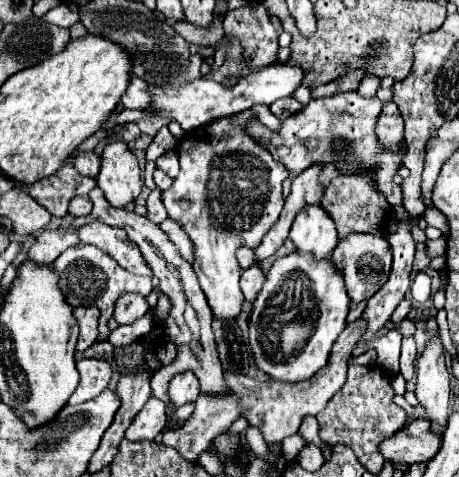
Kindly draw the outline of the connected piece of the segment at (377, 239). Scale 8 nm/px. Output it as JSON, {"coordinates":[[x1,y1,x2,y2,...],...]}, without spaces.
{"coordinates":[[352,232,346,238,338,240,330,258,344,272,346,290,352,304,368,300,372,294,376,294,384,286,392,266,392,250,388,240,382,238,380,234,370,234,370,232]]}

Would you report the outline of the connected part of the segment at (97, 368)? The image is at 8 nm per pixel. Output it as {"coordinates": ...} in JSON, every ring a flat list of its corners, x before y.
{"coordinates":[[84,358,84,360,78,360,76,366,80,372,80,384,70,396,68,404,80,404,100,396,108,388,108,380,112,376,112,368,106,360]]}

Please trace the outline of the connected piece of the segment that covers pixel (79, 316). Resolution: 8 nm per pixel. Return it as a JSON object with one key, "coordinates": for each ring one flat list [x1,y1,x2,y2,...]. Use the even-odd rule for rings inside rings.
{"coordinates":[[96,306,74,308,74,316,76,316,78,326,80,326,76,350,86,350,96,342,96,338,98,338,98,314,100,314,100,310,96,310]]}

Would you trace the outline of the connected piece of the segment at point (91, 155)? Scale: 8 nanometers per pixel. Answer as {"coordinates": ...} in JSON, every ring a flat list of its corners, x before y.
{"coordinates":[[80,152,76,156,76,164,74,166,82,176,96,178,96,174,100,172,100,156,96,152]]}

